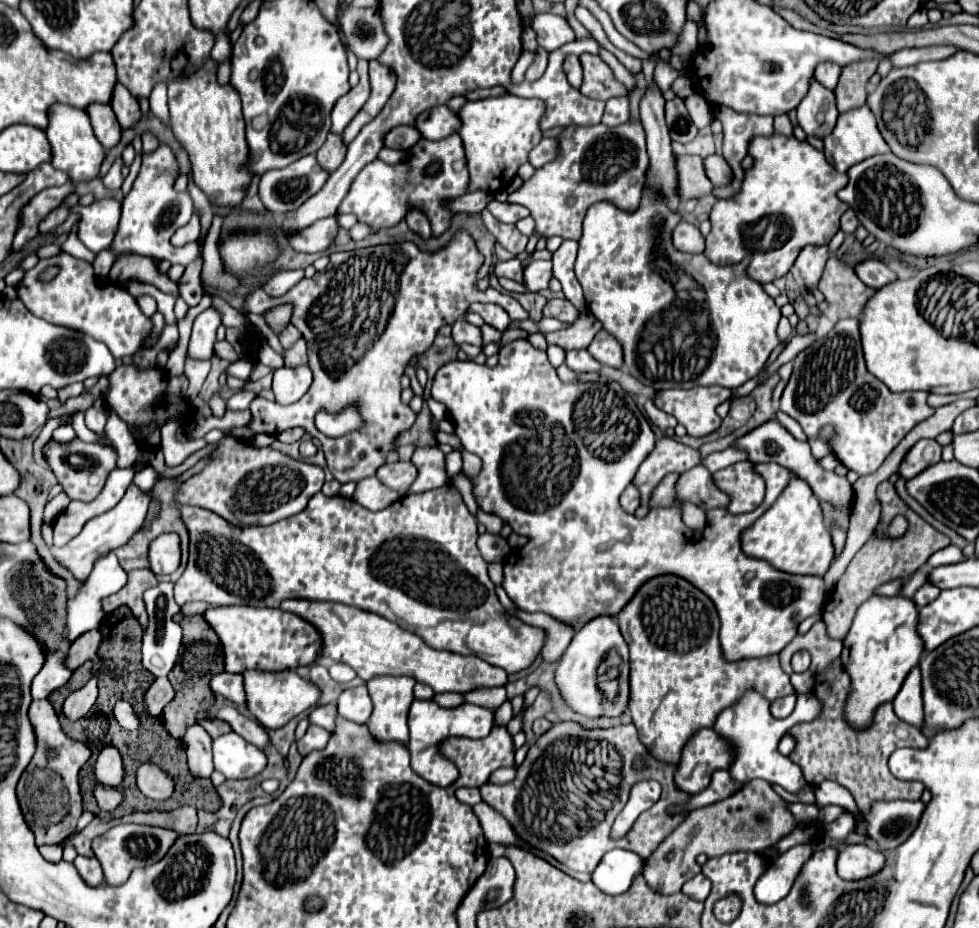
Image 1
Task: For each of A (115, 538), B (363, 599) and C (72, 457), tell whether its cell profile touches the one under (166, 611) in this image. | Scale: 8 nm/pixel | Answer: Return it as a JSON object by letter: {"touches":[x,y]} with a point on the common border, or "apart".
{"A":"apart","B":{"touches":[174,598]},"C":"apart"}

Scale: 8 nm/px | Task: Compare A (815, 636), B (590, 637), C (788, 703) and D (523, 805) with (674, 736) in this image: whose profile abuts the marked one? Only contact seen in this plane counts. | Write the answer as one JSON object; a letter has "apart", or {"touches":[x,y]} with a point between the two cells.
{"A":{"touches":[781,666]},"B":{"touches":[628,661]},"C":{"touches":[781,697]},"D":{"touches":[646,749]}}

